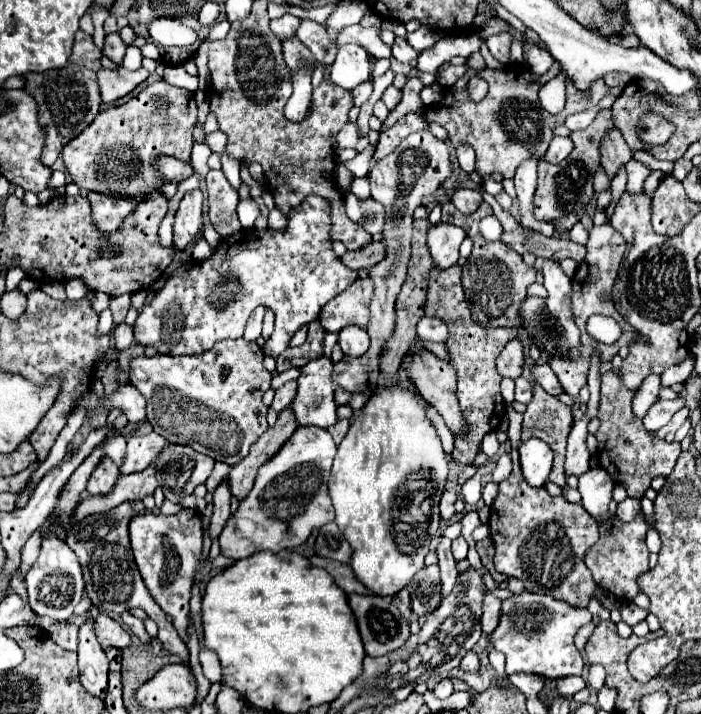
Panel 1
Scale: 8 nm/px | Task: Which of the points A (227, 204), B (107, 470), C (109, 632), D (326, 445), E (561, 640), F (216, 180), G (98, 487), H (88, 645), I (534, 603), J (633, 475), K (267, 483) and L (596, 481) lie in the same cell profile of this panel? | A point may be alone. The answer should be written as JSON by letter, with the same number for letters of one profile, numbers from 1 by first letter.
{"A":1,"B":2,"C":3,"D":4,"E":5,"F":1,"G":2,"H":6,"I":5,"J":7,"K":4,"L":8}

